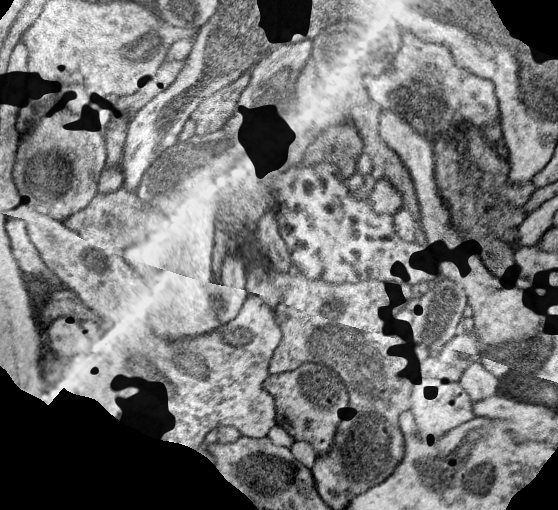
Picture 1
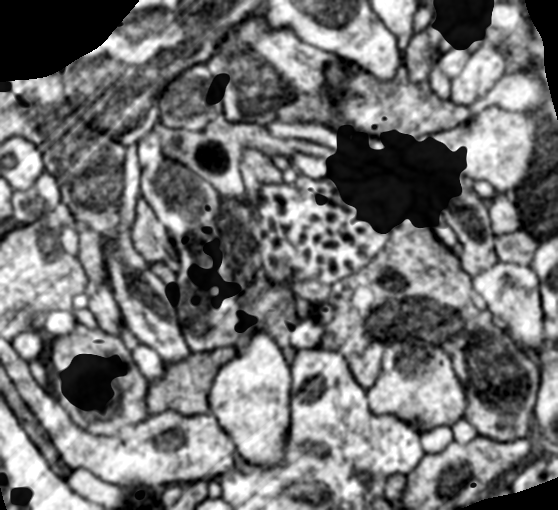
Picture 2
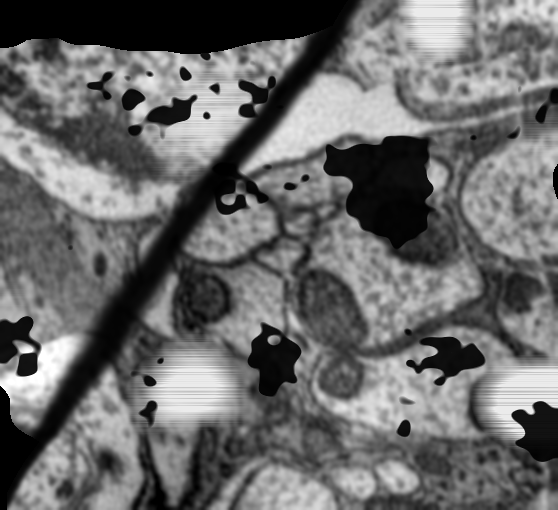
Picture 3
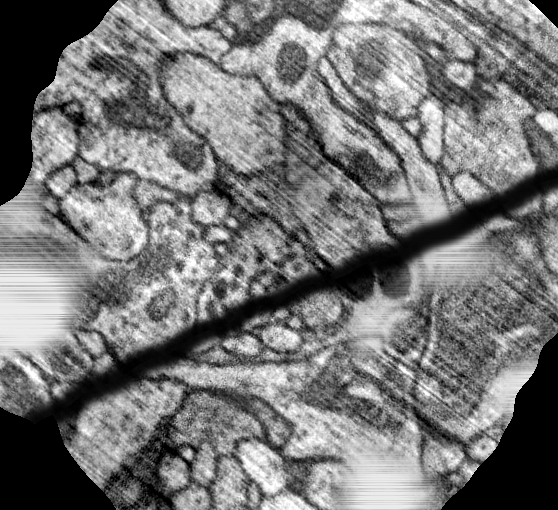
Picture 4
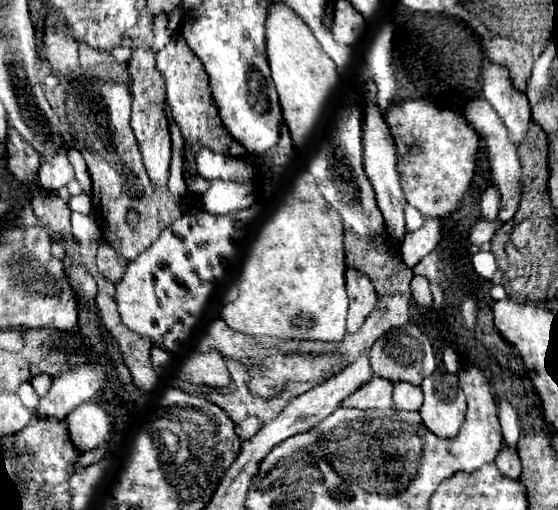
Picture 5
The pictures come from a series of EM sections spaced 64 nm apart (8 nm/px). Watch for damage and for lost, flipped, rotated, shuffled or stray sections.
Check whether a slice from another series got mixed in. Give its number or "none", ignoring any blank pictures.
3

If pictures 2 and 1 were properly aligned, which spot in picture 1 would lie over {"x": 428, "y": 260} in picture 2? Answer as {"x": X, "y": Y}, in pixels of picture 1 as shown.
{"x": 372, "y": 324}

